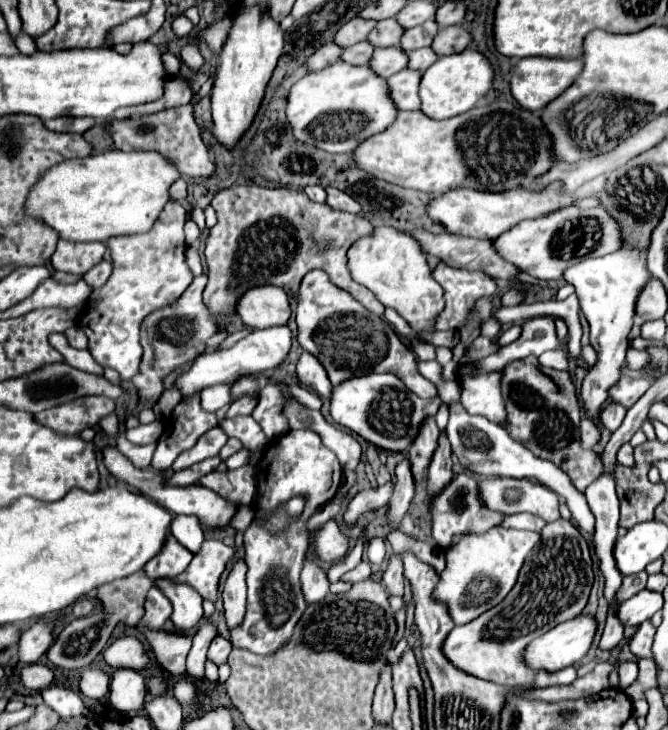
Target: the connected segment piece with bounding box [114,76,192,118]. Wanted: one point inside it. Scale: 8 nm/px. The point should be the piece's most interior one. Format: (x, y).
(177, 92)

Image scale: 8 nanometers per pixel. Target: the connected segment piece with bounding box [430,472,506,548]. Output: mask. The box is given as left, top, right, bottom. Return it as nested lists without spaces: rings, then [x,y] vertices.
[[[466,472],[454,474],[452,482],[432,498],[430,502],[430,522],[432,522],[432,538],[436,540],[438,548],[448,548],[452,538],[458,534],[484,534],[492,526],[502,524],[506,518],[504,512],[496,512],[480,502],[480,484],[476,476],[466,476]]]

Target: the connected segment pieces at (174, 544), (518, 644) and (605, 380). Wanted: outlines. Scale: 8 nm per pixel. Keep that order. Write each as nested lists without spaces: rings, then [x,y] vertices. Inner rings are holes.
[[[170,534],[166,538],[160,554],[156,554],[156,558],[152,558],[148,562],[148,566],[144,566],[144,570],[150,580],[174,578],[174,576],[182,574],[190,562],[192,562],[192,554]]]
[[[560,518],[550,522],[544,526],[540,542],[532,548],[532,554],[528,554],[510,594],[476,620],[456,626],[444,642],[444,654],[448,654],[448,660],[460,670],[500,686],[532,684],[536,688],[544,688],[552,684],[570,684],[576,680],[574,666],[558,672],[532,670],[524,662],[524,650],[540,634],[546,634],[560,622],[578,616],[588,602],[592,582],[590,548],[580,530],[572,524],[572,520]]]
[[[630,248],[600,258],[584,258],[584,262],[578,262],[564,272],[564,280],[576,288],[580,310],[590,324],[590,344],[598,350],[600,362],[588,370],[580,390],[584,408],[594,420],[598,420],[598,408],[606,402],[608,388],[622,378],[620,368],[628,350],[628,334],[634,324],[636,302],[644,286],[652,280],[652,274],[646,268],[646,252],[640,248]]]

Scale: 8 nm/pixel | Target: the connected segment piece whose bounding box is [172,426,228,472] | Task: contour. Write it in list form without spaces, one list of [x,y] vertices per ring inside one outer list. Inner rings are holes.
[[[220,426],[212,428],[208,434],[200,436],[200,440],[196,442],[196,446],[192,450],[186,450],[184,454],[180,454],[180,458],[176,458],[176,462],[172,464],[172,470],[180,472],[196,462],[216,456],[220,452],[220,448],[226,444],[226,440],[228,440],[228,436],[224,434],[224,430]]]

